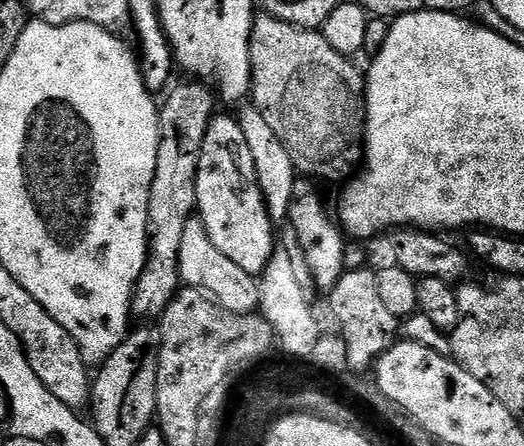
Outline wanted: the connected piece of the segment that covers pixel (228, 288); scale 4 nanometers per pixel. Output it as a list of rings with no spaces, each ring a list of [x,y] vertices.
[[[191,219],[184,227],[184,236],[180,239],[178,275],[189,288],[200,290],[201,293],[205,293],[207,297],[217,301],[228,311],[253,313],[259,308],[259,282],[251,274],[240,271],[240,267],[236,267],[236,263],[232,263],[228,255],[216,251],[216,243],[208,239],[208,231],[200,219]]]

